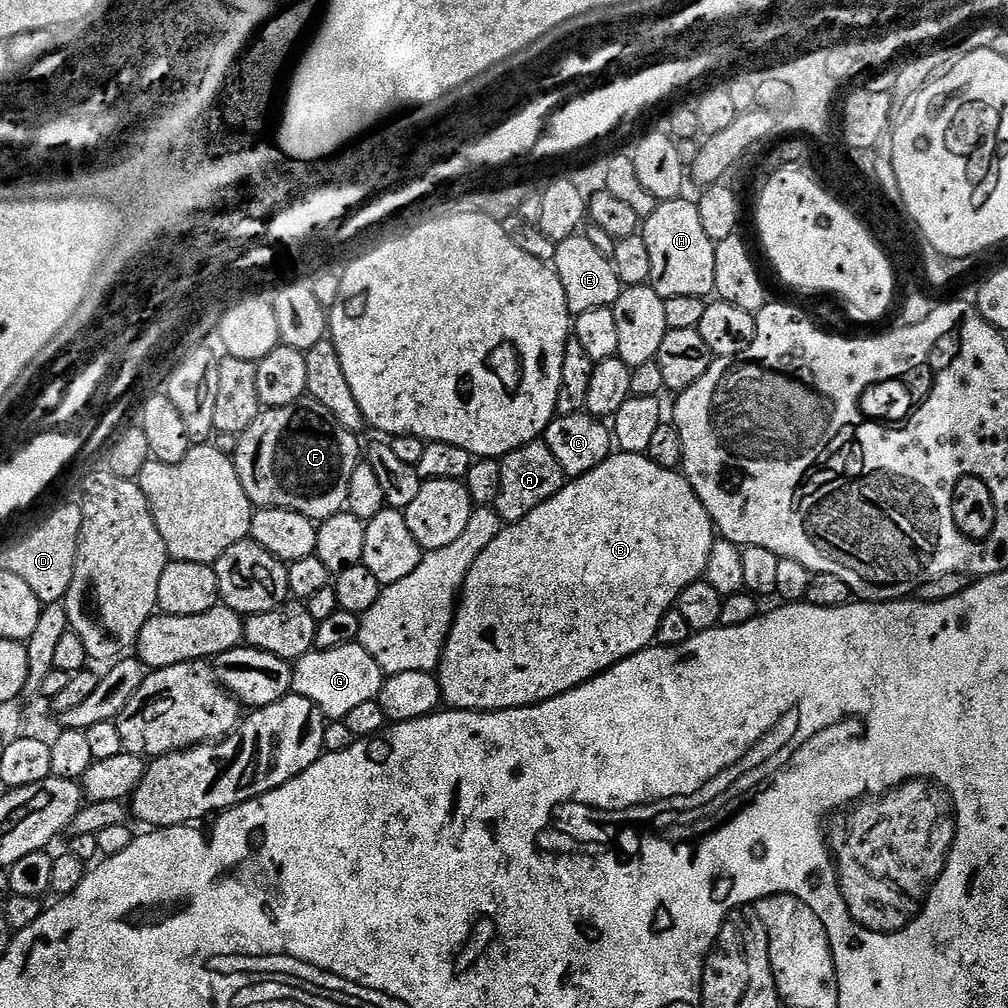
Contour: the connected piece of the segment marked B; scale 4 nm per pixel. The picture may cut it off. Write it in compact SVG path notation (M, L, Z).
M617 451L602 461L594 470L584 476L569 479L564 489L554 498L542 502L526 518L501 527L498 538L478 554L474 566L464 579L464 587L456 606L456 617L452 620L452 629L444 644L444 657L440 659L438 679L441 701L449 709L461 712L497 712L507 708L529 708L532 704L541 704L555 696L574 690L579 684L593 680L606 669L620 664L626 658L638 654L655 641L658 634L658 622L662 614L673 608L677 598L694 581L707 573L710 554L714 550L718 533L706 506L684 477L683 471L667 468L654 462L645 453Z

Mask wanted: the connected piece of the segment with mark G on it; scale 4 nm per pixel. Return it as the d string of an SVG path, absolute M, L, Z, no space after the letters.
M359 643L338 646L334 650L313 650L292 664L292 692L310 698L318 710L329 720L342 720L350 710L362 702L380 699L386 674L378 662Z

